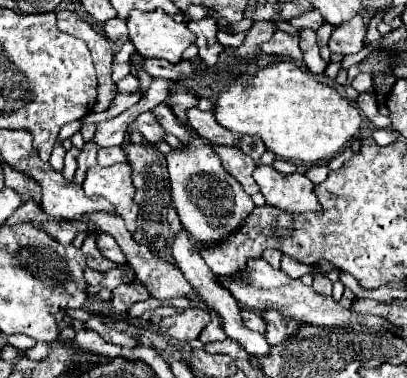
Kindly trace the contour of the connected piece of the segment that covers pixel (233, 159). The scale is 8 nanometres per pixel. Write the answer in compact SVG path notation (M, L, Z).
M214 145L214 151L220 155L224 169L242 185L242 189L248 195L254 195L260 191L252 177L256 163L246 153L242 153L238 147L220 147L220 145Z

